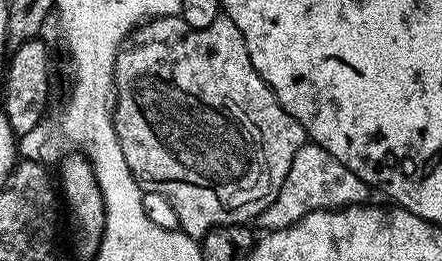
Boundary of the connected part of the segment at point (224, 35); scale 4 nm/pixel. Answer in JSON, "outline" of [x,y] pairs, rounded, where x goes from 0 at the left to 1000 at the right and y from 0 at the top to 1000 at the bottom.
{"outline":[[[412,61],[344,69],[299,115],[260,234],[256,448],[292,659],[335,747],[362,743],[387,785],[403,877],[443,920],[493,866],[575,854],[636,736],[663,598],[690,552],[681,475],[636,414],[622,356],[590,307],[563,230],[545,107],[511,61],[452,115],[428,107]]]}

